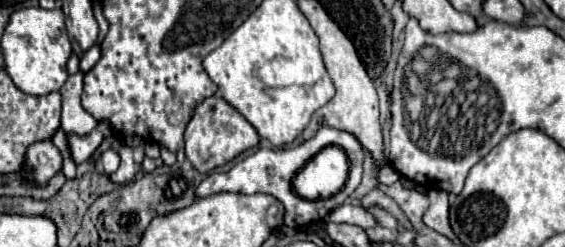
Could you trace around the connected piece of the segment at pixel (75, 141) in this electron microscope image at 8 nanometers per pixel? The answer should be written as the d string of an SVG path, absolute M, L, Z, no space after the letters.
M101 121L101 123L99 123L99 127L97 127L91 135L77 135L77 133L67 135L69 155L71 155L71 159L75 161L75 165L85 163L85 161L91 157L91 153L99 147L99 143L103 141L103 137L105 137L105 135L109 135L109 133L111 133L109 123Z

